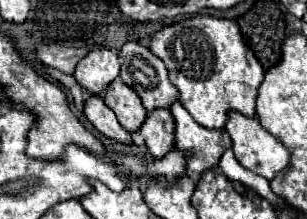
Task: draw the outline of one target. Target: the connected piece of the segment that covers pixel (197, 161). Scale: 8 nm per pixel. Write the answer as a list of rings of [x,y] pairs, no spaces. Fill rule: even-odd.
[[[180,102],[170,106],[170,112],[176,120],[176,146],[180,150],[192,150],[194,162],[188,162],[188,172],[200,176],[204,170],[218,164],[222,152],[230,148],[230,138],[224,130],[202,128]]]

